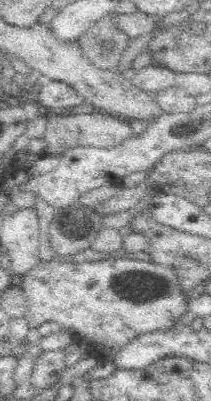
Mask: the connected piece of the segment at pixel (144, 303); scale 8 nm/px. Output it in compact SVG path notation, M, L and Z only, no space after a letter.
M57 257L50 262L40 260L25 275L21 289L28 300L28 312L23 317L29 329L38 328L47 321L55 321L61 328L69 330L73 334L73 340L77 342L94 340L93 344L87 346L98 357L99 362L111 359L139 335L165 330L179 323L181 316L188 310L189 303L175 271L164 265L128 258L77 264L70 259Z

